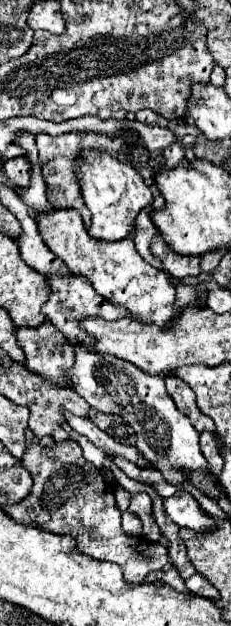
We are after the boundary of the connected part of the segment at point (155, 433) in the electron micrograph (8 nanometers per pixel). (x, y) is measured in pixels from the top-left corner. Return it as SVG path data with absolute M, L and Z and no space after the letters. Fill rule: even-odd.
M76 347L74 367L68 369L70 387L82 395L90 407L102 413L116 413L124 417L132 429L136 431L136 449L148 461L150 469L162 473L164 481L170 485L190 483L180 469L188 469L188 473L204 471L212 475L208 463L198 445L198 431L192 427L188 417L180 413L166 393L164 379L160 375L148 375L136 369L132 363L112 357L108 353L90 353L84 347Z

